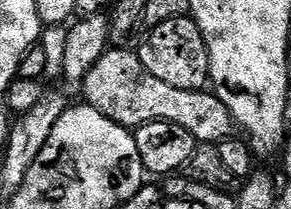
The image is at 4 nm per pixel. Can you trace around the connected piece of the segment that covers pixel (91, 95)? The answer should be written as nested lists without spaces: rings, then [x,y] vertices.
[[[108,48],[101,59],[93,63],[87,77],[81,82],[81,89],[82,100],[86,104],[132,131],[150,121],[168,121],[185,127],[185,131],[195,136],[196,142],[223,143],[237,129],[229,107],[225,107],[214,92],[201,89],[181,91],[181,87],[161,83],[157,75],[149,75],[149,71],[145,71],[138,52],[129,49]]]

